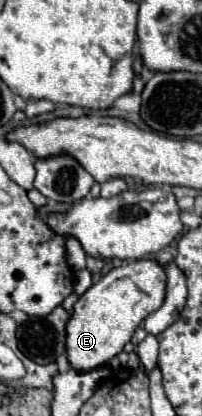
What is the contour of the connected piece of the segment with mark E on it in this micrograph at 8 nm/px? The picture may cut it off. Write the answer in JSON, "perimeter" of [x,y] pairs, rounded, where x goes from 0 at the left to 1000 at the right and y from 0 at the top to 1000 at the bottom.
{"perimeter":[[[683,625],[663,635],[604,635],[505,663],[446,697],[426,697],[366,731],[366,750],[327,784],[327,856],[347,885],[475,889],[475,880],[535,875],[644,822],[693,774],[782,745],[812,726],[822,659],[762,625]]]}

